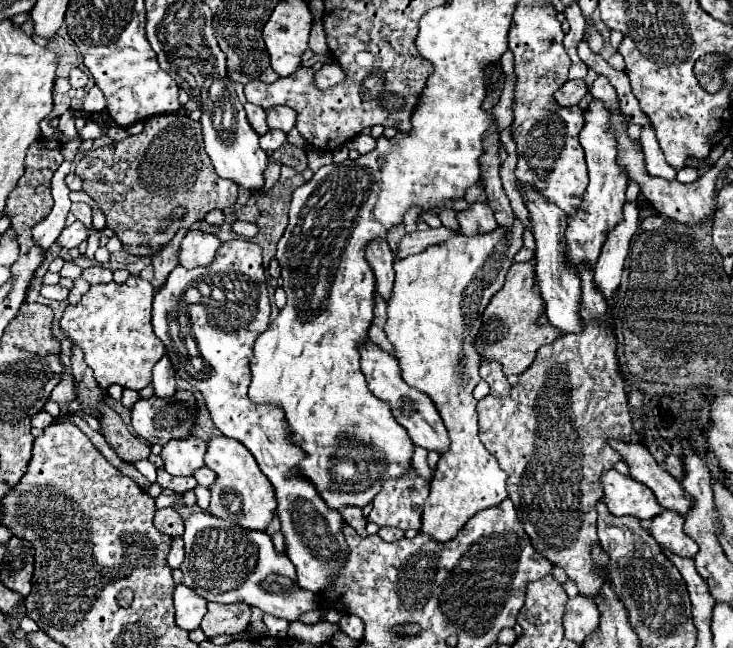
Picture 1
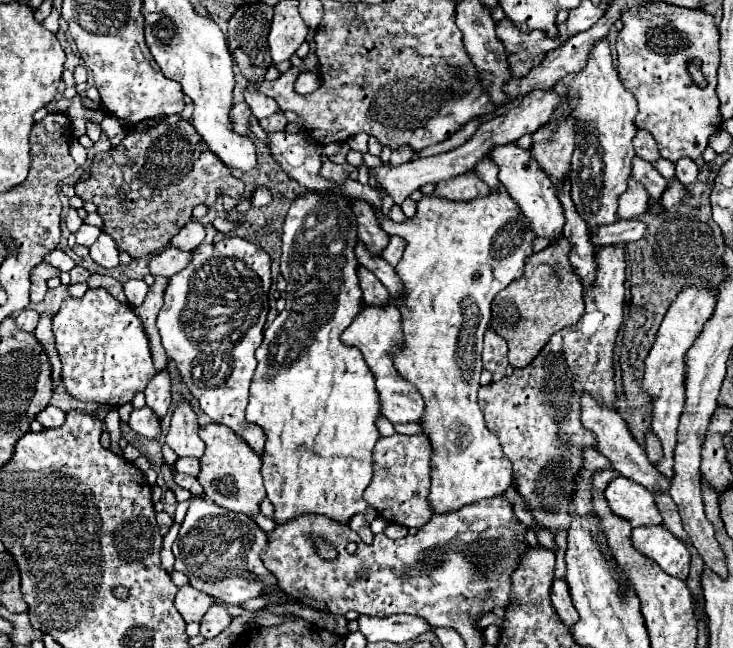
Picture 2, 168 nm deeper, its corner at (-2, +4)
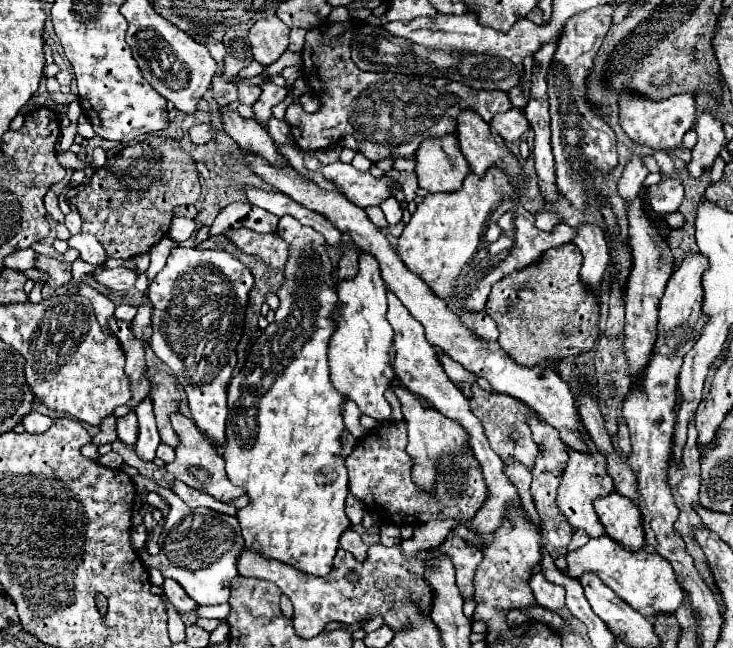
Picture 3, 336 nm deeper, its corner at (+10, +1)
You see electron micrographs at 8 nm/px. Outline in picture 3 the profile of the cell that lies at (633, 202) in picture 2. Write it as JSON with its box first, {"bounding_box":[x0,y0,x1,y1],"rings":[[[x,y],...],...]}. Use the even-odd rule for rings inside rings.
{"bounding_box":[618,156,648,200],"rings":[[[632,156],[628,162],[626,162],[626,168],[624,168],[624,174],[622,174],[622,180],[618,182],[618,192],[624,200],[632,200],[640,190],[642,190],[642,182],[644,178],[648,176],[648,170],[642,162],[644,156]]]}

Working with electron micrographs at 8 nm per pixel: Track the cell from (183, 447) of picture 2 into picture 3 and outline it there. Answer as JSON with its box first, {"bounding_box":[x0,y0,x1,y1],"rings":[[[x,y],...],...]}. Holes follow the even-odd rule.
{"bounding_box":[146,366,180,448],"rings":[[[146,366],[146,378],[150,380],[150,396],[152,398],[152,406],[154,406],[154,418],[156,418],[156,426],[158,426],[158,434],[160,440],[166,442],[168,446],[176,448],[178,444],[178,436],[172,430],[170,424],[170,414],[178,410],[180,404],[180,392],[176,386],[176,378],[156,366]]]}

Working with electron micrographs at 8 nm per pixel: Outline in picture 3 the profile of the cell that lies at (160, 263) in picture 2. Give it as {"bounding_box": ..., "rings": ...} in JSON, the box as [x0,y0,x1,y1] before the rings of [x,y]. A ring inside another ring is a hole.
{"bounding_box":[92,268,136,290],"rings":[[[96,268],[92,272],[94,280],[108,288],[108,290],[128,290],[136,282],[136,270],[126,270],[126,268]]]}

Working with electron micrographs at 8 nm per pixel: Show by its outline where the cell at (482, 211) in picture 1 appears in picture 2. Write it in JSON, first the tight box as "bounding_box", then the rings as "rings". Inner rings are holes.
{"bounding_box":[434,173,492,201],"rings":[[[464,173],[460,177],[442,181],[434,191],[434,195],[446,197],[450,201],[472,201],[478,197],[486,197],[488,193],[492,193],[488,185],[482,183],[474,173]]]}

